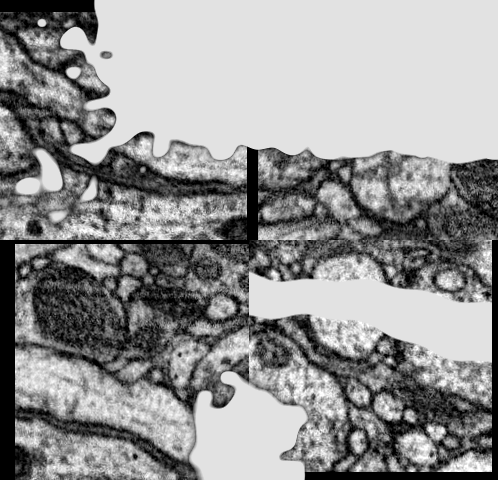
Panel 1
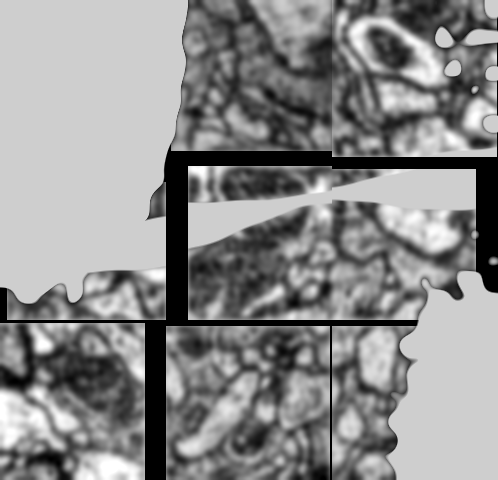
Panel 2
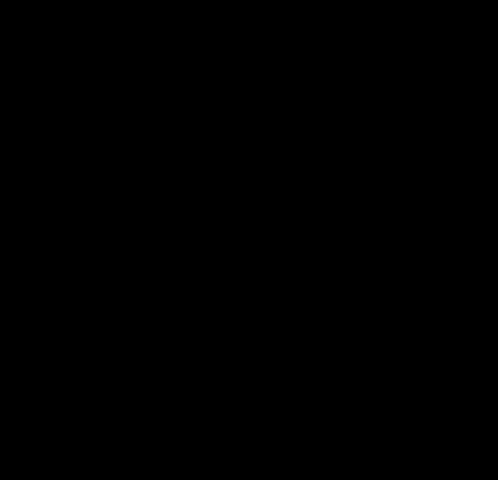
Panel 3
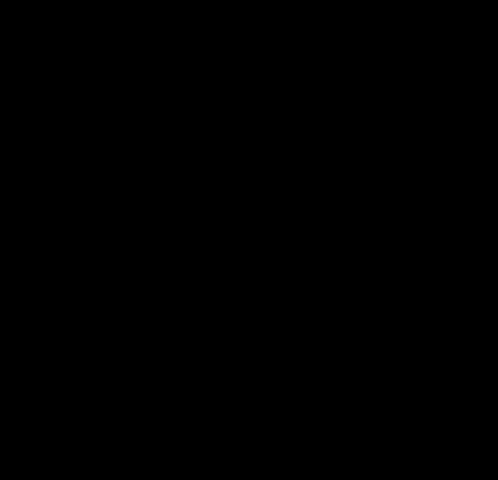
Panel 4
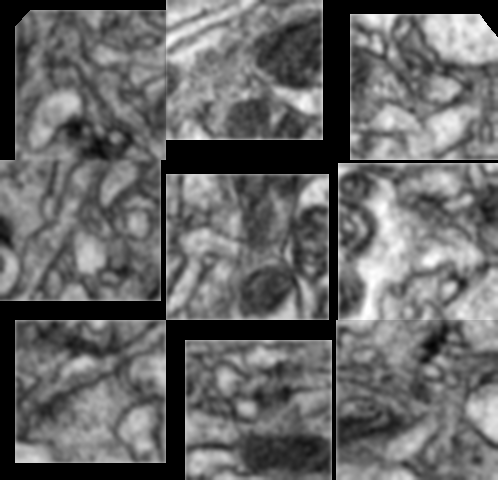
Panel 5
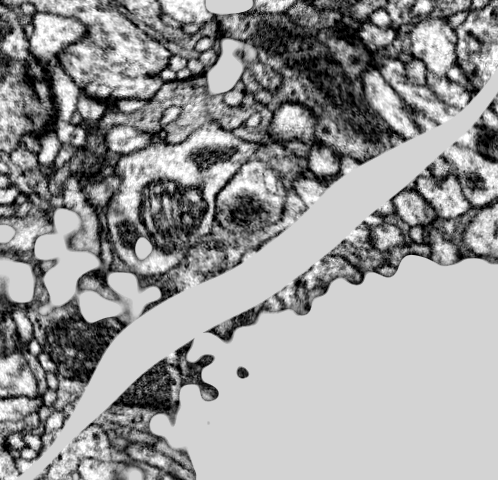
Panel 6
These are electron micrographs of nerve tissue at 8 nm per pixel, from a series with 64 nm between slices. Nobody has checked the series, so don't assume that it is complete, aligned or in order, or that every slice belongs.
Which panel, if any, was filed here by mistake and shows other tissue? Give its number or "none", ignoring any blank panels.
1

